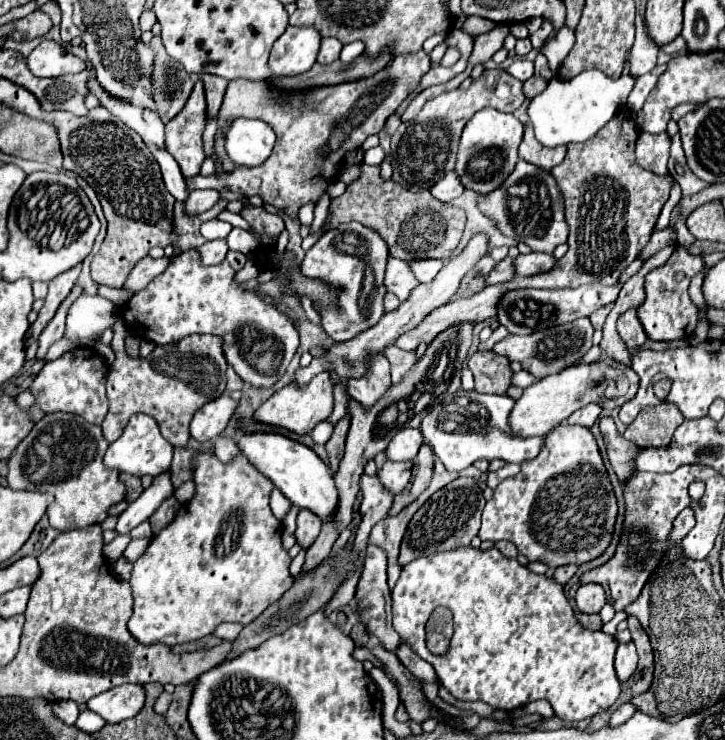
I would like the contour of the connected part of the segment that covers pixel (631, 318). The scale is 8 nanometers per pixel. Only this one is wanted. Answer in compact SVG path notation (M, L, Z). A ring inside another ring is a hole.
M628 309L626 313L620 315L620 319L618 319L618 335L622 337L622 341L626 343L628 349L642 347L646 343L648 337L646 337L640 321L636 319L634 309Z

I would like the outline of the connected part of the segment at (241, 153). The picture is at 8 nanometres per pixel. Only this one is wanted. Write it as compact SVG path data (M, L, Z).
M236 119L226 133L226 151L236 165L256 167L270 157L274 141L270 125L258 119Z

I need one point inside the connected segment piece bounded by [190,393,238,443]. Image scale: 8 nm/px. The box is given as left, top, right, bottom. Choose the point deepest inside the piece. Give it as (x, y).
(210, 421)

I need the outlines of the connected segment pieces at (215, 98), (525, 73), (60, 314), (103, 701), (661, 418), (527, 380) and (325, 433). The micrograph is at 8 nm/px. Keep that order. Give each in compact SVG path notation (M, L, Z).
M202 75L202 83L204 83L204 93L206 93L206 105L208 105L206 107L206 117L210 121L218 115L218 109L222 105L222 97L224 97L228 81L222 81L220 77Z
M516 59L516 61L514 61L512 65L508 65L504 71L510 73L512 77L520 79L520 81L526 81L526 79L530 79L530 77L534 75L534 63L530 63L530 61L526 61L526 59Z
M76 285L76 287L72 289L72 293L64 299L64 303L58 307L58 311L56 311L54 319L52 319L52 321L46 325L46 329L42 331L42 335L40 335L40 339L38 339L38 351L36 351L36 359L38 359L38 361L42 361L42 359L44 359L44 355L46 355L48 347L50 347L52 343L56 343L58 339L62 339L62 337L64 337L66 309L70 307L70 301L74 301L74 297L80 297L80 295L82 295L82 289Z
M122 685L92 697L88 709L102 715L108 723L120 723L138 715L144 707L144 687L142 685Z
M660 403L656 407L646 407L634 419L634 423L624 431L624 437L642 449L648 447L668 447L678 425L684 417L672 403Z
M520 369L518 373L514 373L512 379L512 385L516 387L520 387L522 389L526 389L530 383L534 383L536 381L536 377L534 375L530 375L528 371L524 371L524 369Z
M322 421L322 423L318 423L316 427L314 427L314 431L310 433L312 435L312 439L314 439L314 443L320 443L320 445L324 445L328 439L330 439L330 435L332 435L332 423L328 423L328 421Z

